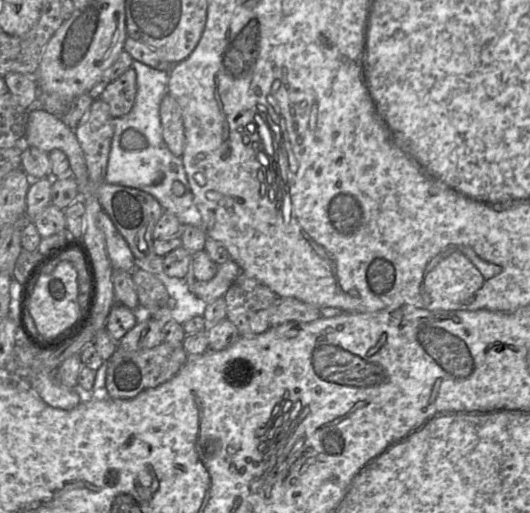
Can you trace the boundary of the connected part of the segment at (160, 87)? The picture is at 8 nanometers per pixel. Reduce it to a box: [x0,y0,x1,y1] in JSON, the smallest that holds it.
[104,60,202,227]

